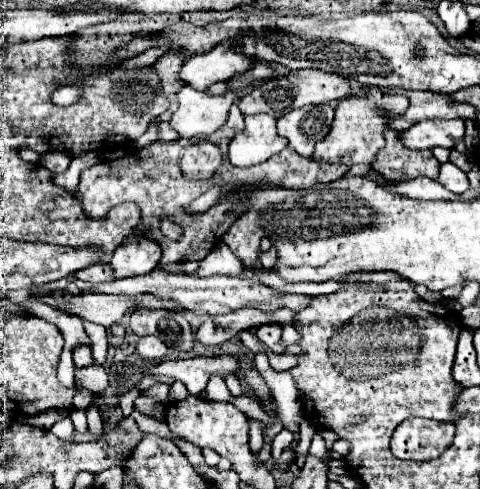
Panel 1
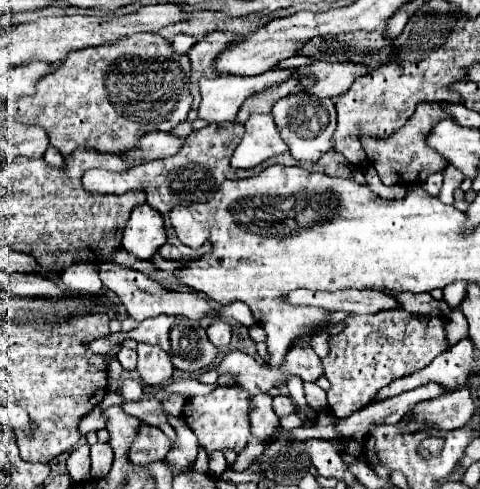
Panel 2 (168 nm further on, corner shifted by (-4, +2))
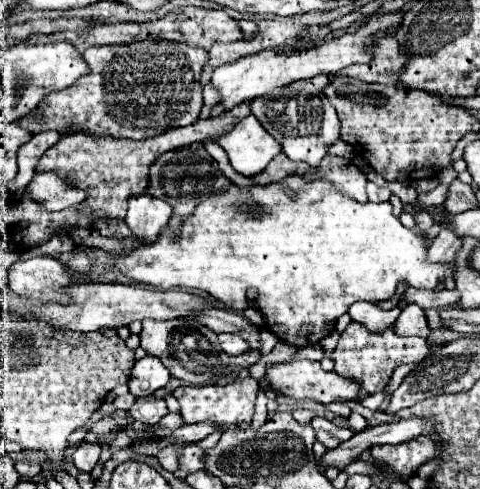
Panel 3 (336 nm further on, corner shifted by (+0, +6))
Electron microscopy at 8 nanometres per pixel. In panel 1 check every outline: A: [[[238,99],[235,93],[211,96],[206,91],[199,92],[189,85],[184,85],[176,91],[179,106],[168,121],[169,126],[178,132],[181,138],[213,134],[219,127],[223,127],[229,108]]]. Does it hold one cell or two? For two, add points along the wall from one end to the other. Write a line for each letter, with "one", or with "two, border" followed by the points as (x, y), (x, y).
A: one

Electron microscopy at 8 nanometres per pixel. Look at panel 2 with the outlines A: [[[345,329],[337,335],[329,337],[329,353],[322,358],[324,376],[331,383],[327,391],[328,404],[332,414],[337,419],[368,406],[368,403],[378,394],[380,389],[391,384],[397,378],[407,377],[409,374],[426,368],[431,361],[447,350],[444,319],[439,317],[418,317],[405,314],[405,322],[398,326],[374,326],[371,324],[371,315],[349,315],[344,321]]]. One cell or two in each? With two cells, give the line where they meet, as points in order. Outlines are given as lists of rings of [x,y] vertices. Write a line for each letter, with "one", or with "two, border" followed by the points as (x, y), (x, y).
A: one

